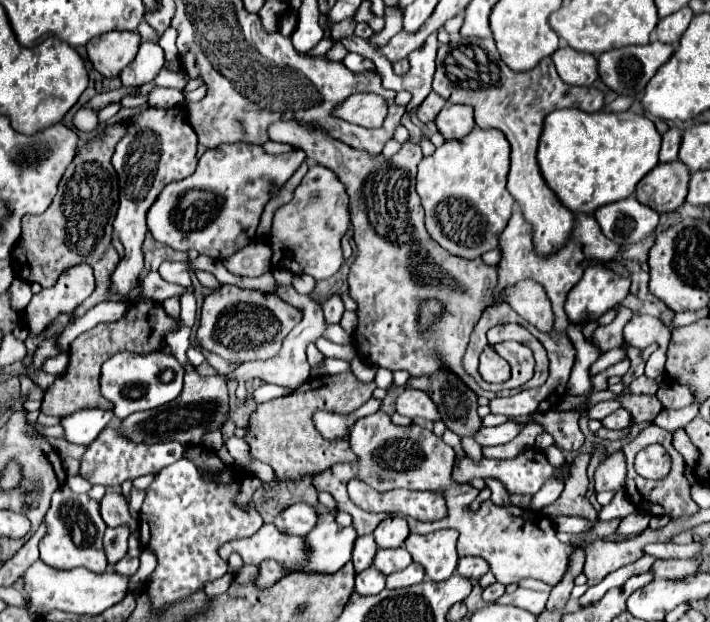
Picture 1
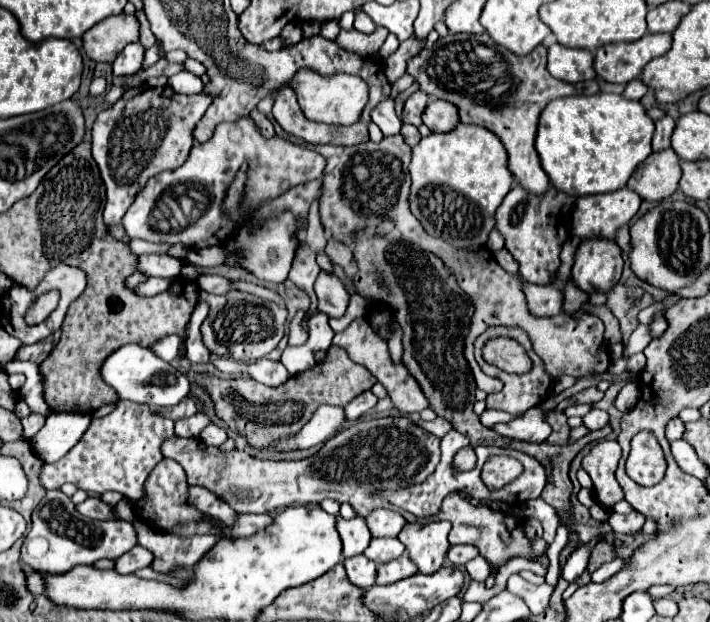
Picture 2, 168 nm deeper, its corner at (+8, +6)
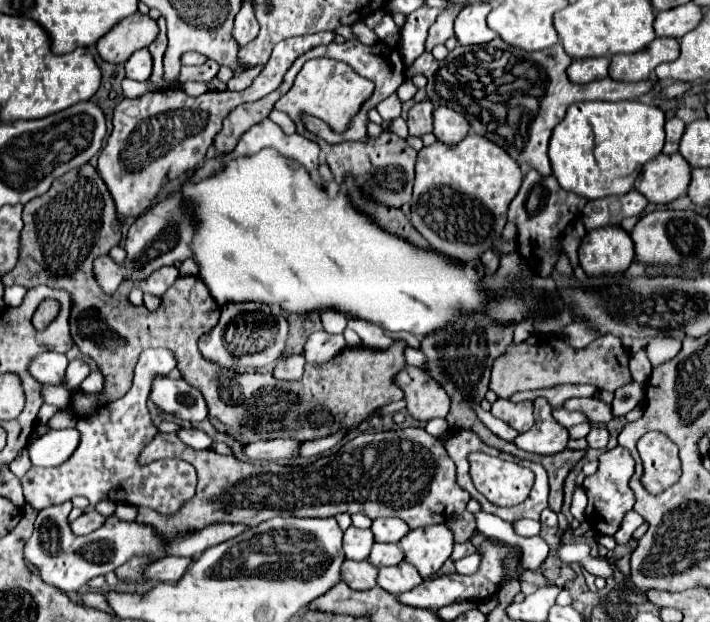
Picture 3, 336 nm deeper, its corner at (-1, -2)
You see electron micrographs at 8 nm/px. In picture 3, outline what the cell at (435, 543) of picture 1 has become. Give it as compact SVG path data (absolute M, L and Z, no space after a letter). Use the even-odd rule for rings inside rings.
M431 524L427 528L409 530L399 546L405 552L405 562L413 564L421 578L433 576L453 550L453 532L445 524Z

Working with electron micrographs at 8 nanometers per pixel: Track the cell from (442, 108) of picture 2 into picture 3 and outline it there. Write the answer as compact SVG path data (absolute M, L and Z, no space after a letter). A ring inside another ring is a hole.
M439 106L433 112L433 134L443 144L459 144L469 134L469 122L455 110Z

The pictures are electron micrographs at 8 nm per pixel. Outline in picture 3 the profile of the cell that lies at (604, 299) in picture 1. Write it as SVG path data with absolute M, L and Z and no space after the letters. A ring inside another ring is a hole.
M595 228L583 236L579 246L579 262L587 274L619 274L627 270L633 254L633 242L621 228Z

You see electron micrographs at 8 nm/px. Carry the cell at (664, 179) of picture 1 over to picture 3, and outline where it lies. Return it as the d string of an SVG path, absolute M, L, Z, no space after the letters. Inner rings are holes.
M659 154L643 166L643 172L635 180L635 190L653 204L669 204L687 192L689 178L691 166L681 154Z

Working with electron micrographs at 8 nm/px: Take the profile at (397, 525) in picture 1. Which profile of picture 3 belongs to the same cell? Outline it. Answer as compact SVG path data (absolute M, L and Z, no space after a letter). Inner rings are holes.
M377 518L371 524L371 532L377 542L399 542L409 532L409 526L399 518Z

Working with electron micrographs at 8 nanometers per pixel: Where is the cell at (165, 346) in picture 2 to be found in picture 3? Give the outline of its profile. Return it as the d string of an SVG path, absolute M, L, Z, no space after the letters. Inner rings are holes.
M151 348L145 350L135 366L135 378L133 378L133 386L131 390L115 400L109 402L107 406L103 406L101 410L97 410L95 414L87 416L87 418L79 418L77 420L77 430L79 430L79 448L75 448L75 452L71 454L69 460L65 460L61 466L55 468L37 468L31 466L29 472L21 478L21 486L25 492L25 502L31 504L31 508L41 510L53 504L61 504L71 500L73 496L85 496L91 504L97 504L99 500L111 500L111 502L127 502L133 506L145 506L151 508L159 514L171 514L177 512L187 500L191 500L191 496L195 494L195 468L187 462L181 460L157 460L151 462L147 466L139 466L137 464L137 456L143 450L143 446L147 444L147 440L151 440L157 434L157 428L151 424L149 412L147 412L147 398L151 392L151 380L155 380L155 376L165 376L175 368L175 358L169 350L165 348Z

